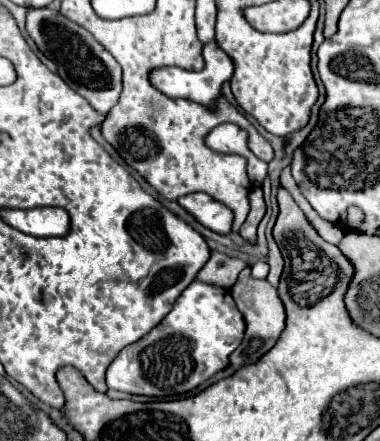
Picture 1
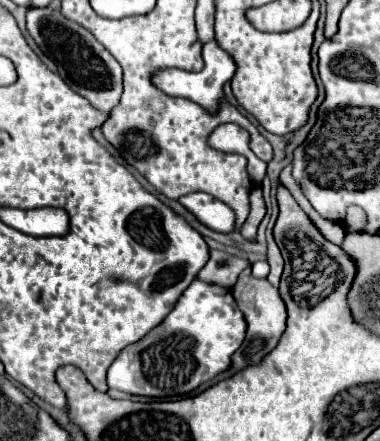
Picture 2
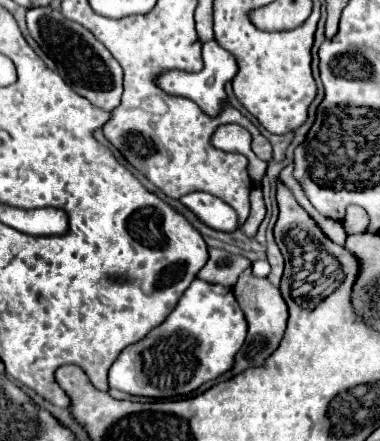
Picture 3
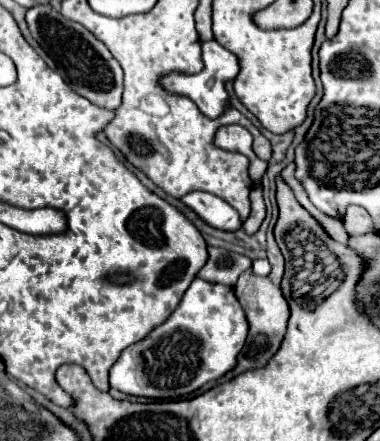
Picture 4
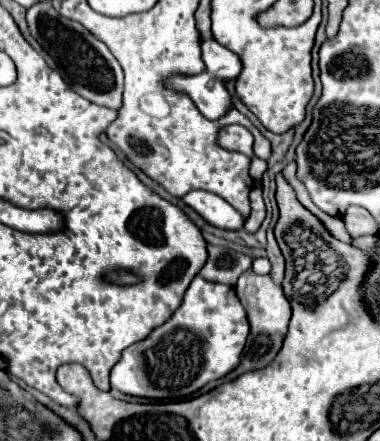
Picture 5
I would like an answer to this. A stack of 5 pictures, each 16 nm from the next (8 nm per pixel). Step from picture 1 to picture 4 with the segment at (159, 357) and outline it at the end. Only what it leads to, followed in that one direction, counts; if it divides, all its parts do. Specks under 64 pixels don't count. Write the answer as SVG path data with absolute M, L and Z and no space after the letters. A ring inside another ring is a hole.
M194 278L168 320L120 354L116 364L110 368L110 386L132 396L158 400L184 398L196 392L202 384L216 380L234 368L246 334L248 322L234 290ZM176 334L180 338L178 342L172 340Z

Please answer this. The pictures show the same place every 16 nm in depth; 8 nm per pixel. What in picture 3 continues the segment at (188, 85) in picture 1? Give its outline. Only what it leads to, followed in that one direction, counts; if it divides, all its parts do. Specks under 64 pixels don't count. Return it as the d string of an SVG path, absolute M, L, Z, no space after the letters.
M215 39L202 44L202 58L204 68L202 68L200 72L190 74L190 72L184 72L184 70L166 70L166 72L158 74L156 84L158 84L158 88L162 88L162 90L168 92L168 94L190 98L190 100L196 102L206 114L216 116L216 114L220 112L220 108L222 108L222 102L226 100L224 84L226 84L228 80L232 80L232 76L236 74L238 68L236 68L234 56L230 56L224 48L220 48Z

